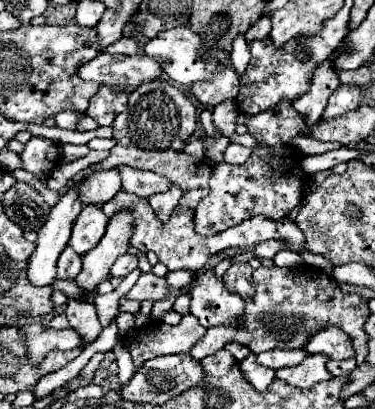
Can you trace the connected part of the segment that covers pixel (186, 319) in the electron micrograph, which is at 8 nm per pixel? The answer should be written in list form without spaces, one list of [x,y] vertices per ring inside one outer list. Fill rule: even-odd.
[[[187,313],[183,315],[179,325],[167,325],[167,323],[145,323],[139,329],[133,329],[131,333],[123,335],[121,339],[129,347],[133,355],[135,369],[153,357],[159,355],[173,355],[173,353],[189,353],[189,349],[203,339],[205,327],[199,325],[197,317]]]

